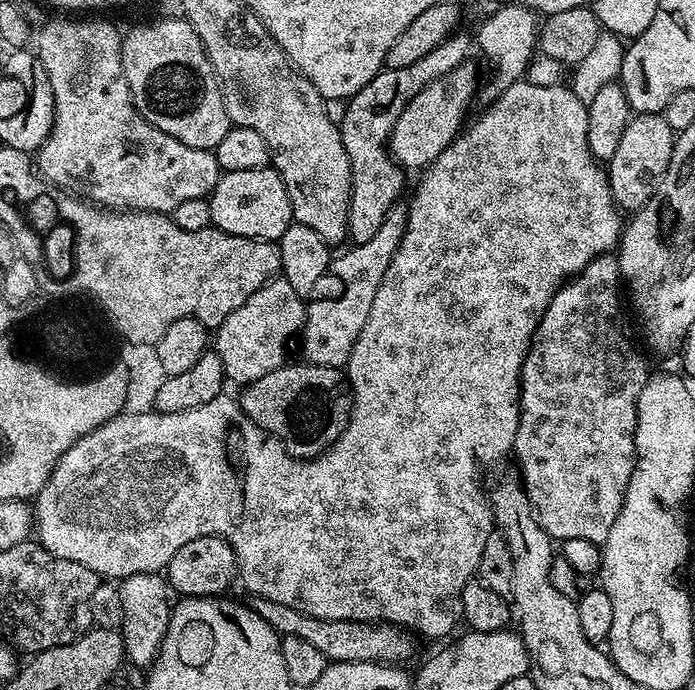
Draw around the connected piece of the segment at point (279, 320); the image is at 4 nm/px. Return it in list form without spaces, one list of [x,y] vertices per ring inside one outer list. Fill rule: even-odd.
[[[273,278],[250,294],[214,332],[214,350],[222,358],[225,377],[243,386],[258,382],[258,378],[266,378],[266,374],[283,367],[286,364],[284,347],[292,335],[293,339],[303,329],[305,311],[305,297],[283,278]]]

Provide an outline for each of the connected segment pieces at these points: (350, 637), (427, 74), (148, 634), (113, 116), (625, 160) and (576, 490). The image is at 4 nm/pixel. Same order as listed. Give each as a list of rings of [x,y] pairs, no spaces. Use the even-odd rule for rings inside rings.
[[[252,596],[250,606],[275,632],[280,633],[281,637],[306,638],[306,642],[313,644],[329,662],[366,662],[367,660],[373,660],[375,664],[396,666],[404,662],[400,660],[406,659],[412,652],[413,637],[394,624],[363,624],[353,620],[323,620],[313,616],[304,616],[302,610],[294,610],[294,606],[282,606],[282,602],[270,602],[261,596]]]
[[[457,30],[452,33],[448,39],[442,41],[426,58],[418,58],[418,62],[410,62],[410,66],[402,66],[402,70],[393,68],[384,68],[358,94],[351,96],[344,105],[344,117],[340,123],[340,133],[342,134],[342,146],[346,146],[346,158],[350,158],[350,170],[352,171],[352,197],[350,198],[350,210],[348,211],[348,234],[352,244],[361,244],[370,242],[370,238],[382,226],[382,221],[386,214],[390,214],[390,206],[394,206],[401,199],[404,192],[405,169],[401,168],[395,160],[392,159],[388,151],[388,140],[392,137],[394,122],[402,114],[404,105],[418,94],[434,78],[442,78],[451,68],[456,68],[469,59],[468,44],[470,48],[470,36],[464,33],[464,30]]]
[[[143,572],[127,576],[119,581],[120,588],[120,624],[118,631],[124,638],[124,655],[129,665],[147,670],[156,661],[158,650],[162,646],[162,638],[166,638],[166,630],[170,626],[173,605],[168,604],[170,589],[168,581],[161,573]]]
[[[49,19],[47,23],[39,29],[38,35],[34,40],[34,51],[36,55],[40,57],[42,66],[46,70],[46,78],[50,78],[50,90],[54,90],[54,110],[56,111],[50,134],[46,138],[44,145],[38,150],[39,171],[41,173],[48,172],[49,178],[52,179],[54,183],[61,184],[64,188],[73,188],[73,190],[76,191],[73,193],[79,194],[81,197],[87,198],[97,205],[107,206],[112,210],[163,212],[165,214],[170,214],[178,206],[182,206],[182,202],[190,202],[192,198],[203,200],[211,196],[214,186],[220,181],[222,175],[215,151],[207,148],[186,146],[186,142],[178,142],[178,138],[170,138],[170,134],[158,130],[158,126],[146,122],[146,118],[142,118],[142,114],[138,114],[138,110],[130,98],[130,86],[126,86],[126,74],[122,70],[122,50],[120,49],[120,42],[122,39],[121,29],[116,29],[108,20],[72,19],[76,20]]]
[[[642,112],[629,119],[626,130],[622,130],[622,142],[618,142],[618,150],[614,150],[614,158],[606,162],[608,185],[617,208],[632,214],[646,202],[650,202],[654,190],[662,186],[662,178],[674,154],[676,138],[677,133],[661,113]]]
[[[605,254],[589,264],[579,276],[567,281],[557,288],[544,317],[538,322],[536,333],[532,335],[532,344],[528,348],[528,356],[522,362],[520,371],[520,421],[516,437],[512,443],[511,455],[516,456],[516,464],[520,467],[519,479],[522,481],[524,493],[528,496],[532,509],[536,511],[538,522],[544,529],[554,534],[557,541],[563,542],[570,538],[586,538],[586,542],[603,545],[606,534],[610,534],[610,526],[614,526],[614,518],[618,518],[618,510],[622,510],[622,502],[626,494],[626,486],[630,482],[630,474],[636,465],[636,419],[638,410],[638,394],[642,394],[642,386],[646,386],[650,369],[646,361],[640,357],[638,349],[632,345],[630,337],[624,333],[624,324],[619,320],[620,296],[622,300],[622,277],[620,262],[615,255]]]

